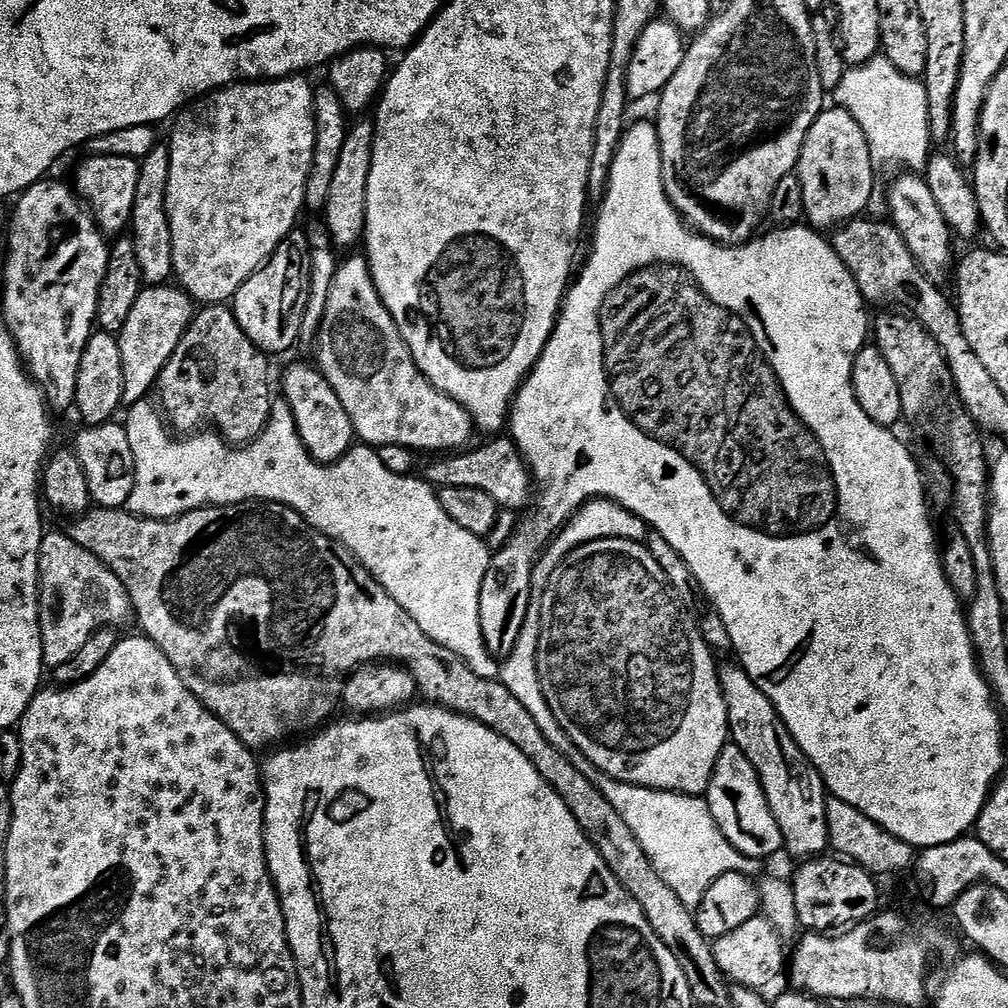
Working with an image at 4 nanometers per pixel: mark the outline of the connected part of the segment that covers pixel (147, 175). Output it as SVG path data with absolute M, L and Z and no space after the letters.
M157 146L139 161L138 190L135 191L130 239L134 242L134 258L142 270L145 285L168 284L174 276L174 244L170 238L170 222L166 214L166 186L170 182L170 154L167 147Z

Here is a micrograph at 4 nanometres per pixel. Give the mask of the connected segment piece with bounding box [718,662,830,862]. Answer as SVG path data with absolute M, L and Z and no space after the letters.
M721 663L718 668L720 689L726 702L728 734L731 743L736 744L738 750L742 750L742 754L746 754L746 758L750 758L750 762L758 774L760 785L766 794L768 805L772 811L772 817L774 822L778 822L780 833L784 839L783 851L789 852L792 856L797 856L797 861L800 862L823 856L830 848L828 842L829 797L826 795L824 779L816 773L816 769L812 767L812 763L808 761L806 754L802 754L798 742L794 742L790 730L782 722L778 710L774 706L774 702L770 702L770 698L766 698L766 694L762 694L762 690L758 690L758 686L752 681L750 674L746 674L746 670L741 668L739 663L731 663Z

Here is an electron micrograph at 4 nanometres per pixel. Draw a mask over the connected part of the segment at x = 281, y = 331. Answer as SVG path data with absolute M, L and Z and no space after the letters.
M293 230L274 250L264 267L259 268L234 297L234 311L242 330L266 354L284 352L297 347L304 317L304 301L308 298L310 254L308 238L303 231Z

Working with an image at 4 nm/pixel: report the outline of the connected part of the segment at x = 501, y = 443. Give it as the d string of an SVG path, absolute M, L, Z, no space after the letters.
M500 438L489 439L492 441L482 445L481 448L469 447L467 450L456 450L451 454L429 459L432 461L424 468L423 479L437 490L446 486L486 490L486 494L490 494L490 498L494 498L494 502L504 510L524 508L527 504L529 507L534 496L534 479L528 467L528 461L517 450L515 440L511 438L496 439Z

